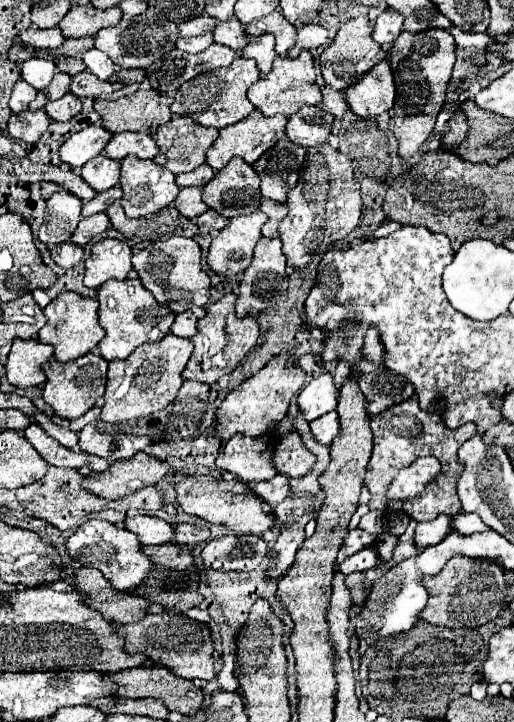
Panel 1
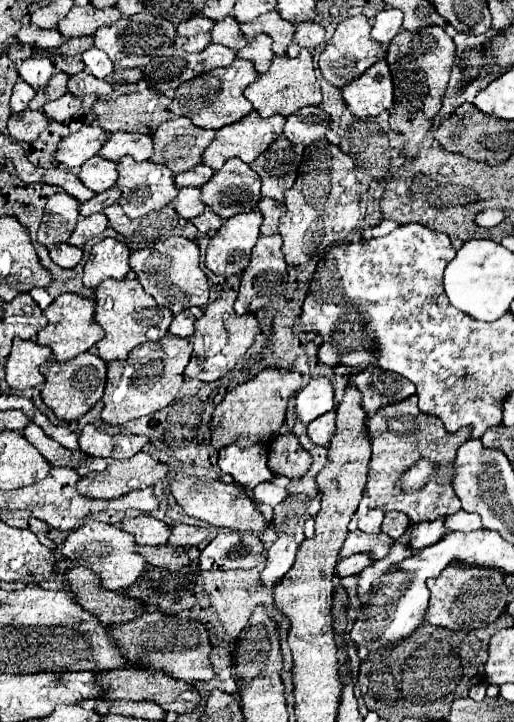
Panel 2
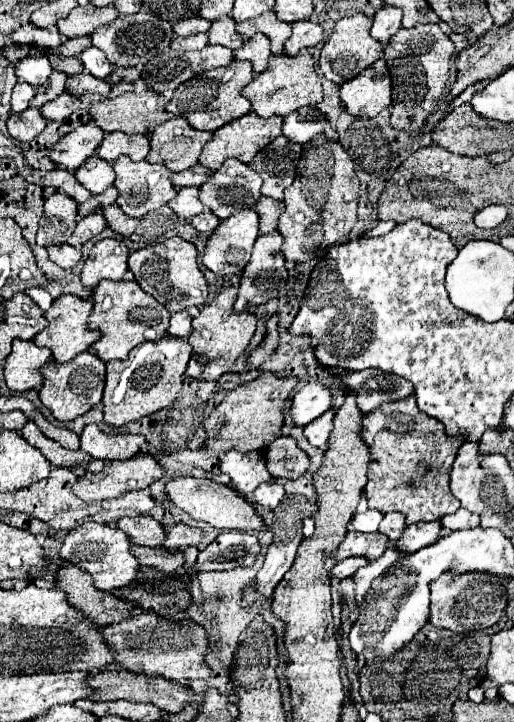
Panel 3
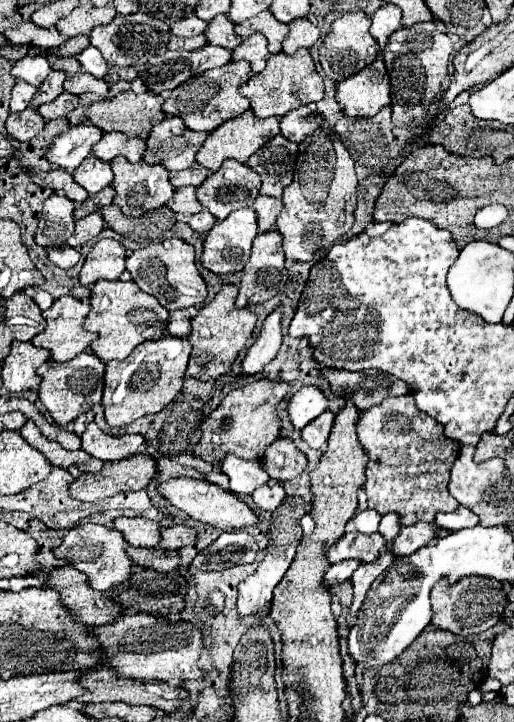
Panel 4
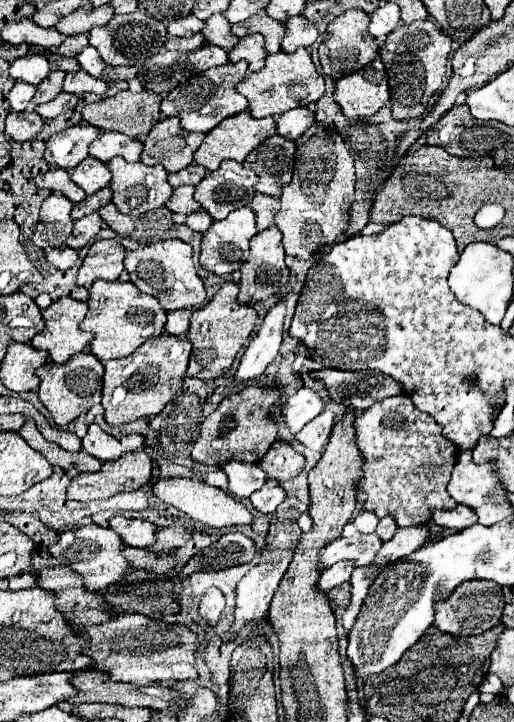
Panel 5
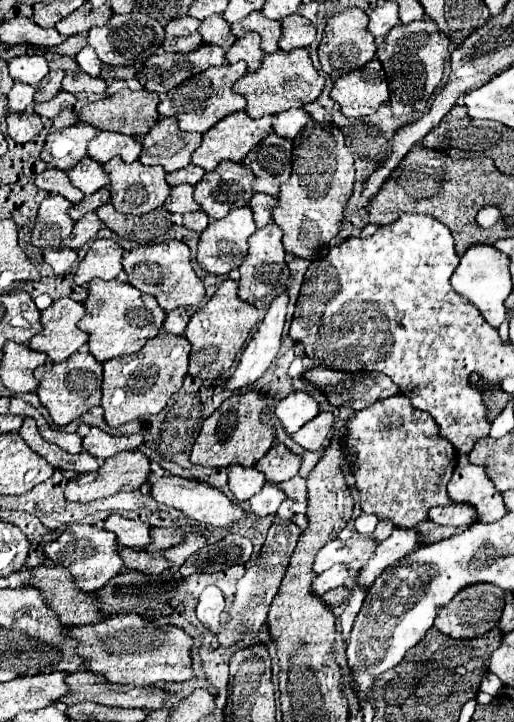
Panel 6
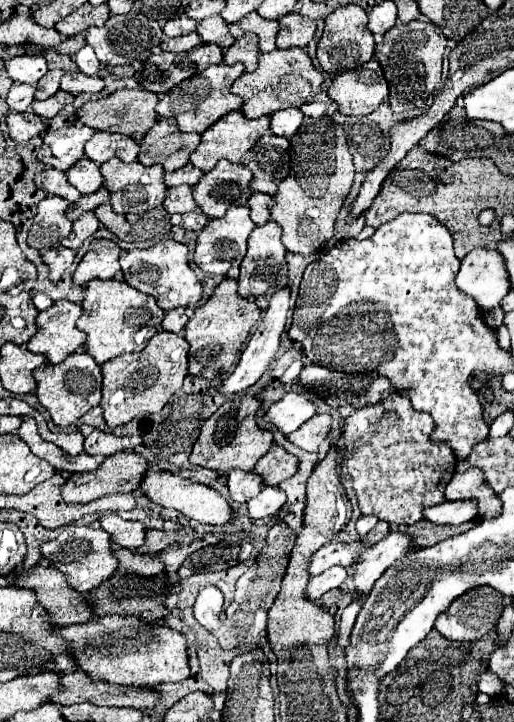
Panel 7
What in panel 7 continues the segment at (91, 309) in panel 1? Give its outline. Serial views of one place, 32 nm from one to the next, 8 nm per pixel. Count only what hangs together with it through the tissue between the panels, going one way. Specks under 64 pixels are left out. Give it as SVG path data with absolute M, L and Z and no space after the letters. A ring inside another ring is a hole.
M68 300L54 302L48 310L40 312L36 318L38 332L28 342L28 350L46 356L50 364L58 364L76 352L86 340L84 332L76 328L80 312L82 308Z

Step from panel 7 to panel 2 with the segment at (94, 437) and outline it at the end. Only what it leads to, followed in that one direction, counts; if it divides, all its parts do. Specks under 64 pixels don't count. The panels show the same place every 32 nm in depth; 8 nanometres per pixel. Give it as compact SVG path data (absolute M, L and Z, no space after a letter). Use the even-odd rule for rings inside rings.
M86 424L80 432L80 450L84 454L106 458L106 460L122 460L132 458L148 444L146 436L126 436L126 434L104 434L94 424Z

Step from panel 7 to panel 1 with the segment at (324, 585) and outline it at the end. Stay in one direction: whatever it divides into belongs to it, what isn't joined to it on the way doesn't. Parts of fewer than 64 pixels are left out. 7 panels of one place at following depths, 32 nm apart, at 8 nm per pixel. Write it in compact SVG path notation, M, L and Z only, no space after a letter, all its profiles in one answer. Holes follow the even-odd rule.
M364 548L352 556L348 556L340 566L338 566L338 572L342 572L344 576L352 574L352 572L364 572L368 568L374 568L376 564L380 562L380 558L376 556L376 550L374 548Z

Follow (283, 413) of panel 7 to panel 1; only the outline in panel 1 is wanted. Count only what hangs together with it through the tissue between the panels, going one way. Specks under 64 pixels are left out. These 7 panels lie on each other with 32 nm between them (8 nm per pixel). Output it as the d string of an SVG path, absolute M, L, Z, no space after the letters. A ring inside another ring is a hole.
M320 374L318 378L312 378L298 394L298 408L304 414L306 422L312 422L326 412L336 410L336 404L338 398L332 374Z

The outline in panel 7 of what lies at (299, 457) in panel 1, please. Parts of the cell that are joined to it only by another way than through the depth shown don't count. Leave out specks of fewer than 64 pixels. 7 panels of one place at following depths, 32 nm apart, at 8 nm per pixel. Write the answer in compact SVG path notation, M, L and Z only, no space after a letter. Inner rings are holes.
M270 446L270 450L254 466L254 474L258 474L266 486L278 486L280 482L292 478L296 470L298 460L280 446Z

